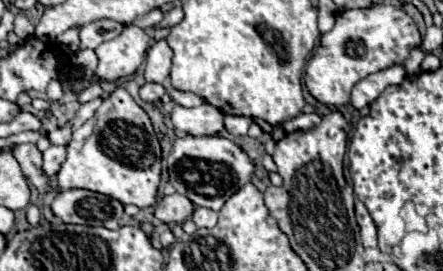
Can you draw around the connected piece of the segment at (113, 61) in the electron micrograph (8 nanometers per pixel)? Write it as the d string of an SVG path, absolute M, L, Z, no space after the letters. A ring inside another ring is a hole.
M124 26L122 34L114 40L102 42L96 48L98 66L96 76L108 82L116 82L136 72L136 68L144 62L146 50L150 46L150 38L138 26Z

